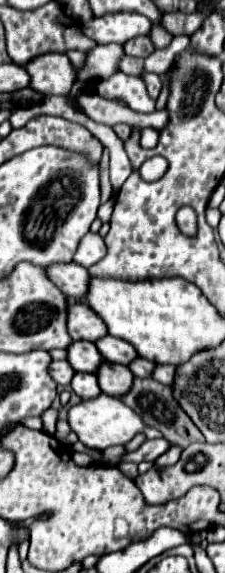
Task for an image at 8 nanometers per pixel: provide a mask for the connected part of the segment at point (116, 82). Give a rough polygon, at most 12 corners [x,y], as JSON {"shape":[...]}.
{"shape":[[116,73],[90,83],[106,99],[138,113],[156,111],[140,77]]}

